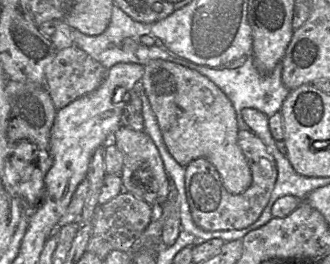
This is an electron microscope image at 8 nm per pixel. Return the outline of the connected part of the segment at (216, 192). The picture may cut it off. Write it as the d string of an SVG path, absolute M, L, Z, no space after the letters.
M239 130L238 145L251 170L251 185L242 193L228 192L214 165L200 157L185 166L185 193L194 223L205 231L241 230L253 224L261 215L272 194L276 179L275 160L265 144L251 131Z

